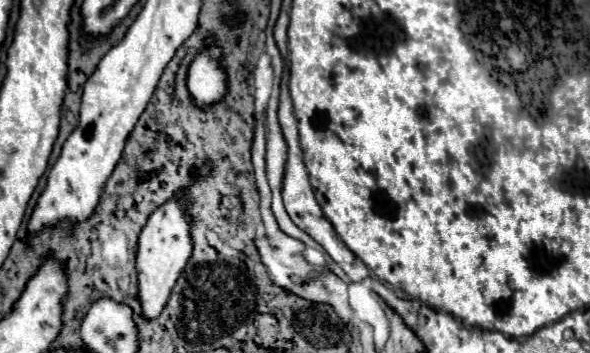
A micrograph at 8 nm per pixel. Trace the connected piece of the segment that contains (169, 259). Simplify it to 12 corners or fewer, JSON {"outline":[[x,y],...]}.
{"outline":[[184,203],[156,209],[138,239],[138,301],[158,319],[190,259]]}

